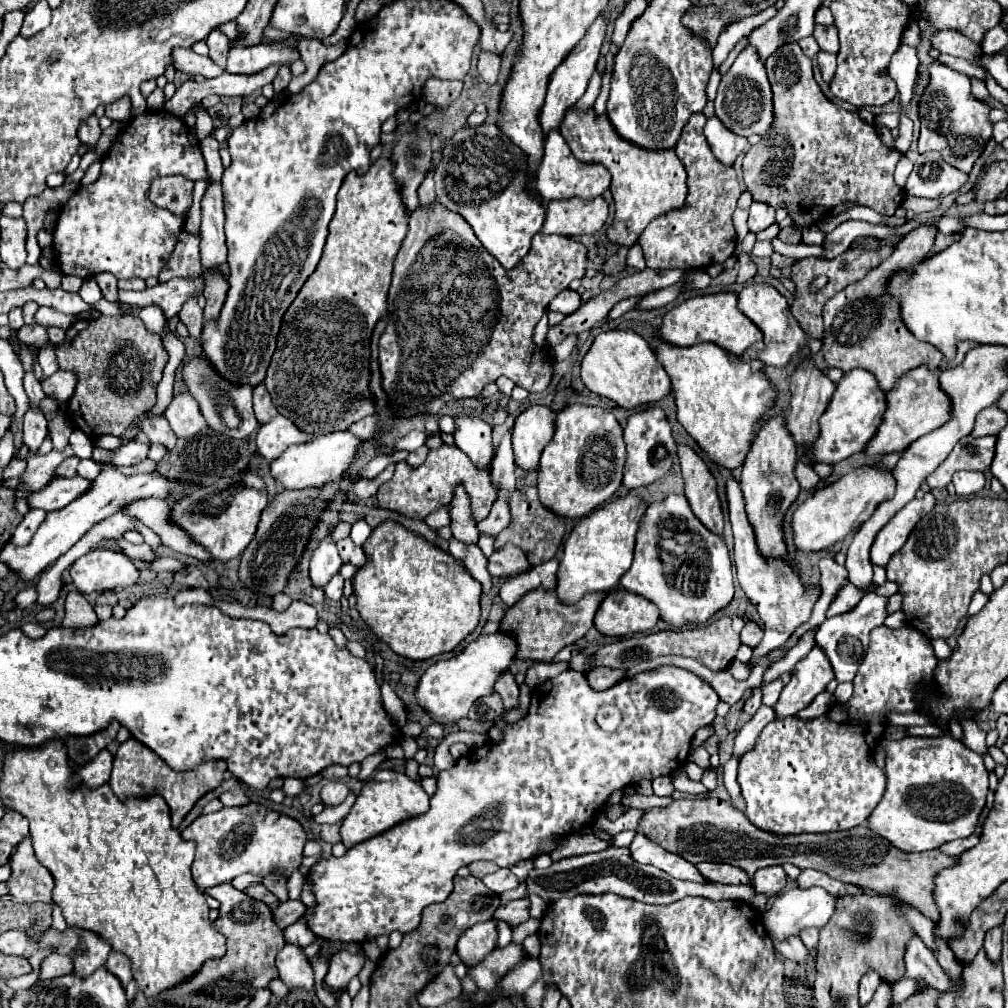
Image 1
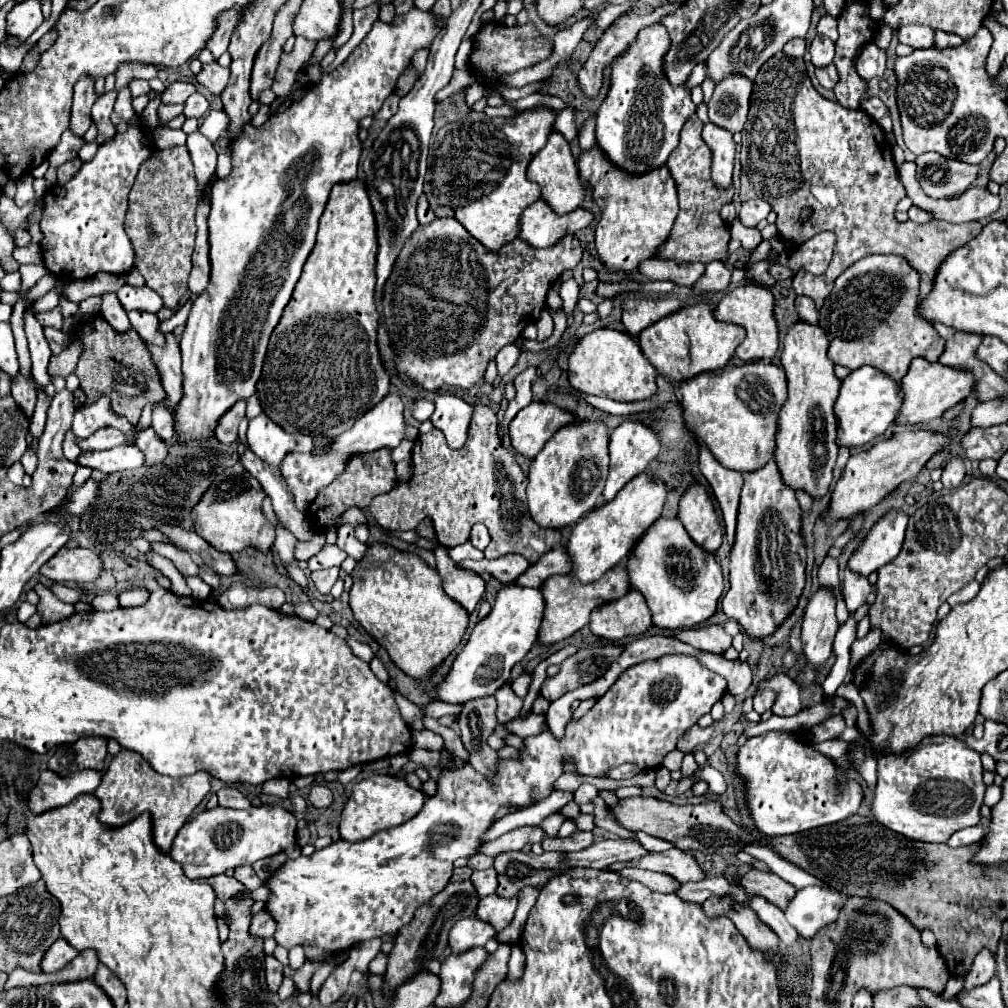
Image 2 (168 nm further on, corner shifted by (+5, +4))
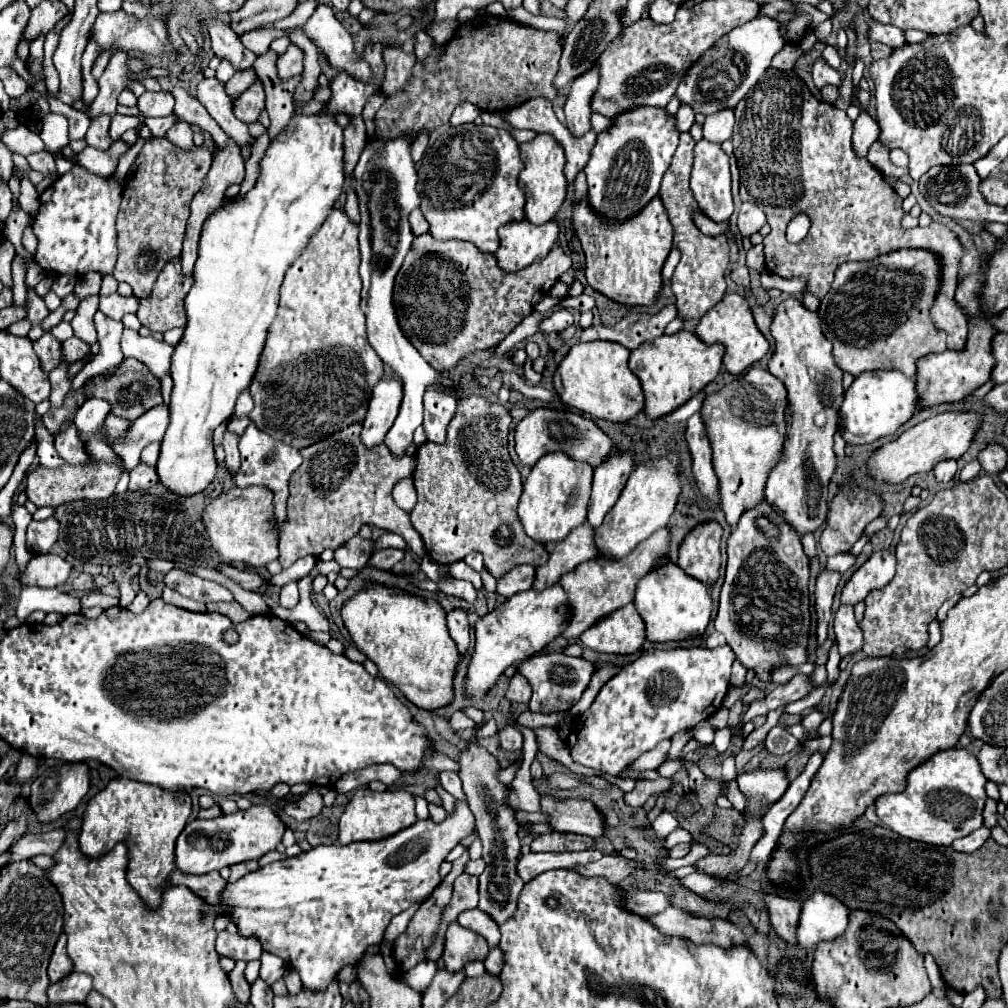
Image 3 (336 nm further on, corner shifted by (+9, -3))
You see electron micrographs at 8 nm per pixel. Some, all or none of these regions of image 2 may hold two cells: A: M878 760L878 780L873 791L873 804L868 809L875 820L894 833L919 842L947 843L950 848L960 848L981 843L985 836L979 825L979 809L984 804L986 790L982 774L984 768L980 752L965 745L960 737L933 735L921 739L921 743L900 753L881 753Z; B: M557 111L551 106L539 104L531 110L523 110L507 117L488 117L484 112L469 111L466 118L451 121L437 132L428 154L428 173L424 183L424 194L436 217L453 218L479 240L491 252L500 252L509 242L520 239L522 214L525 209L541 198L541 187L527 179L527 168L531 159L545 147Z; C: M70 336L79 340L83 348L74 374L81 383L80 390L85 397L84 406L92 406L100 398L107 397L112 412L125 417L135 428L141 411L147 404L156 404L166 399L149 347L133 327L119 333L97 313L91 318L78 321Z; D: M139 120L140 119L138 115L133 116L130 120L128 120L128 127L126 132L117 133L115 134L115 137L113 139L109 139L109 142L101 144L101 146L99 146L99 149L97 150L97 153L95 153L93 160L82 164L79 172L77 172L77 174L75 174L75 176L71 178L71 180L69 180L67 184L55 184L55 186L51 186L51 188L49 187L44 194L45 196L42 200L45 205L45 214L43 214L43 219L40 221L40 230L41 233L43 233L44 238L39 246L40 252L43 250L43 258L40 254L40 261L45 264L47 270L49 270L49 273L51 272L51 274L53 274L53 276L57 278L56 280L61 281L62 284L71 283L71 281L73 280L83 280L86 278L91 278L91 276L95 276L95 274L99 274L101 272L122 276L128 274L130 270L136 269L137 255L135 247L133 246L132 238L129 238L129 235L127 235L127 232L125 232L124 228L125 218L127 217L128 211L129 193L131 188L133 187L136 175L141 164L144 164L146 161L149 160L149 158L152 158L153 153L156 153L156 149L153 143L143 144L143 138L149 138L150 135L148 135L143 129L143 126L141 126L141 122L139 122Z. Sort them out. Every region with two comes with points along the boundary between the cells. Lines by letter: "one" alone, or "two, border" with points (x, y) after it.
A: two, border (978, 825), (962, 827), (947, 842)
B: one
C: one
D: one

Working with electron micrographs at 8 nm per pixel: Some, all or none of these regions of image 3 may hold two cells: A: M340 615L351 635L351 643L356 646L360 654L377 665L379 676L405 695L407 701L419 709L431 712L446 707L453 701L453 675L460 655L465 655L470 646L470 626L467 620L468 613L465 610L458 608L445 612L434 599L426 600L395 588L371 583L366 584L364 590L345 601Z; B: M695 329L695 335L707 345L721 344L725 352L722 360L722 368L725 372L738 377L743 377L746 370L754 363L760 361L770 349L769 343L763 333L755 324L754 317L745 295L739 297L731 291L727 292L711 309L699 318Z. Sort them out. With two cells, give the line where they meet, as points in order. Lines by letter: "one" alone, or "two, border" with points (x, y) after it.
A: two, border (448, 612), (445, 617), (448, 635), (460, 654)
B: one

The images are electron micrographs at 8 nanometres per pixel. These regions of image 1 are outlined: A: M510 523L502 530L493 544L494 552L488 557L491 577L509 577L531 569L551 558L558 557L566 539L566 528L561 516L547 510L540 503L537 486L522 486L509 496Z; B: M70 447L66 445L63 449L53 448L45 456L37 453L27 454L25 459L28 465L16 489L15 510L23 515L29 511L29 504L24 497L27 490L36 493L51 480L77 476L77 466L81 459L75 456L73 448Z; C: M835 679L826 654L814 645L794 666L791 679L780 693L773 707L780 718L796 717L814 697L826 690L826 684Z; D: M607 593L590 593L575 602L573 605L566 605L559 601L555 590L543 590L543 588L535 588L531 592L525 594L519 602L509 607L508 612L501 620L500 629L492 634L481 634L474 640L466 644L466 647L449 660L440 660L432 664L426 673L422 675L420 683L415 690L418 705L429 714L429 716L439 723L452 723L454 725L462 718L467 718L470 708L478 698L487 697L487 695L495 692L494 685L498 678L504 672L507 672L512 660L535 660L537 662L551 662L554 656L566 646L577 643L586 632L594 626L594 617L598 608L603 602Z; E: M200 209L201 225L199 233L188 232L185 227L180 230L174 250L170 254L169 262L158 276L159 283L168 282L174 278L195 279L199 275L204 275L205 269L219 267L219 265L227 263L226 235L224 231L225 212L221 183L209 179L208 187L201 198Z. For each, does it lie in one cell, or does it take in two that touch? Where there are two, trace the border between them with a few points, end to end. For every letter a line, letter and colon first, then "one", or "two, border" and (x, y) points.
A: two, border (495, 551), (507, 543), (512, 543), (524, 552), (531, 565)
B: two, border (74, 455), (66, 457), (57, 466), (51, 479)
C: one
D: two, border (499, 631), (508, 630), (514, 636), (516, 642), (515, 657)
E: two, border (199, 233), (198, 252), (201, 266), (204, 269)

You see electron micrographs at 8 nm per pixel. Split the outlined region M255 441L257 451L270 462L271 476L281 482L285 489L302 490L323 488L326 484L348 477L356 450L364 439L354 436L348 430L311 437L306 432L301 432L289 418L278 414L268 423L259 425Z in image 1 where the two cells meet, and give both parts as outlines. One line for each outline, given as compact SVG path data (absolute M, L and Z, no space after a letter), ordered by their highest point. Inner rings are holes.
M278 414L266 424L259 425L255 432L257 451L270 463L281 456L289 446L303 444L310 439L309 434L301 432L294 422L282 414Z
M348 430L311 437L309 442L289 446L269 464L269 471L288 490L323 488L326 484L330 485L331 482L348 477L348 470L354 464L354 455L362 442L364 439L354 436Z

